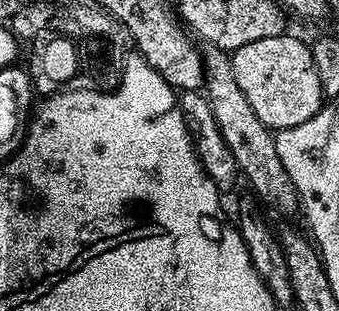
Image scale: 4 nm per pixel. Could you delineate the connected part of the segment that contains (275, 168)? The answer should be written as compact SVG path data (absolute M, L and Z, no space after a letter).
M206 46L201 49L202 65L206 71L204 95L210 102L210 109L216 118L216 126L228 146L232 150L234 161L238 163L238 171L254 189L253 195L263 205L275 208L278 212L290 216L299 211L298 191L292 186L292 178L288 178L288 170L284 170L284 162L280 162L280 154L276 154L275 133L256 118L252 106L248 106L248 98L236 86L236 74L232 70L231 53L219 48Z

